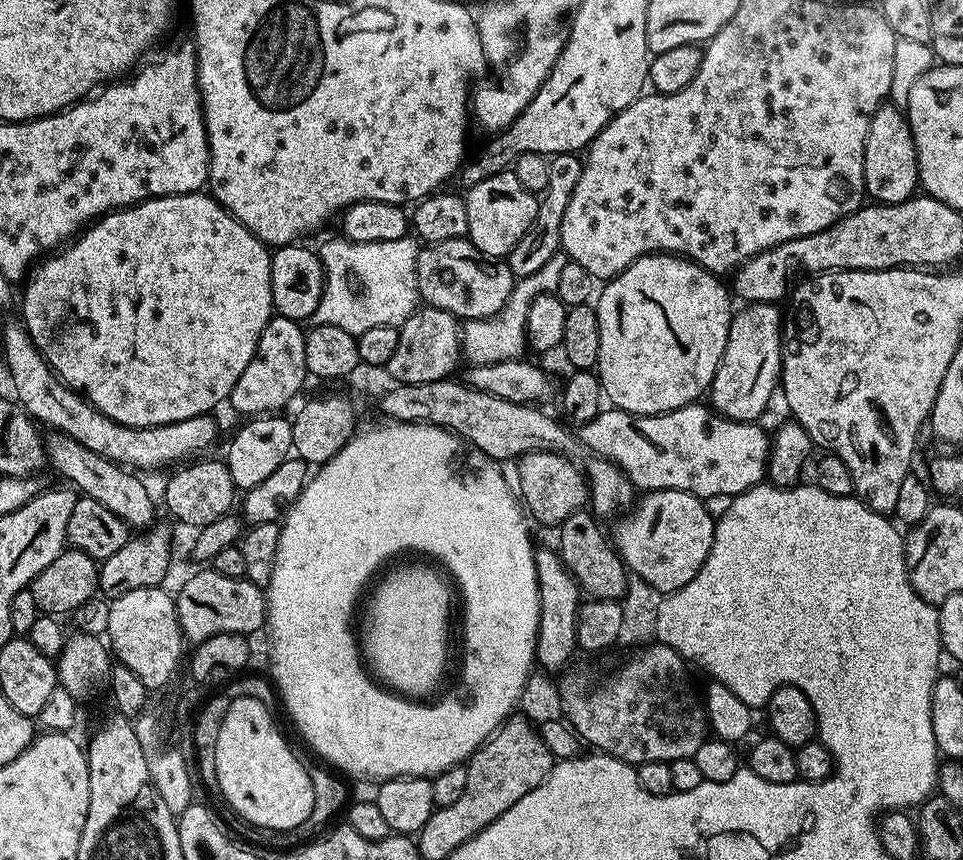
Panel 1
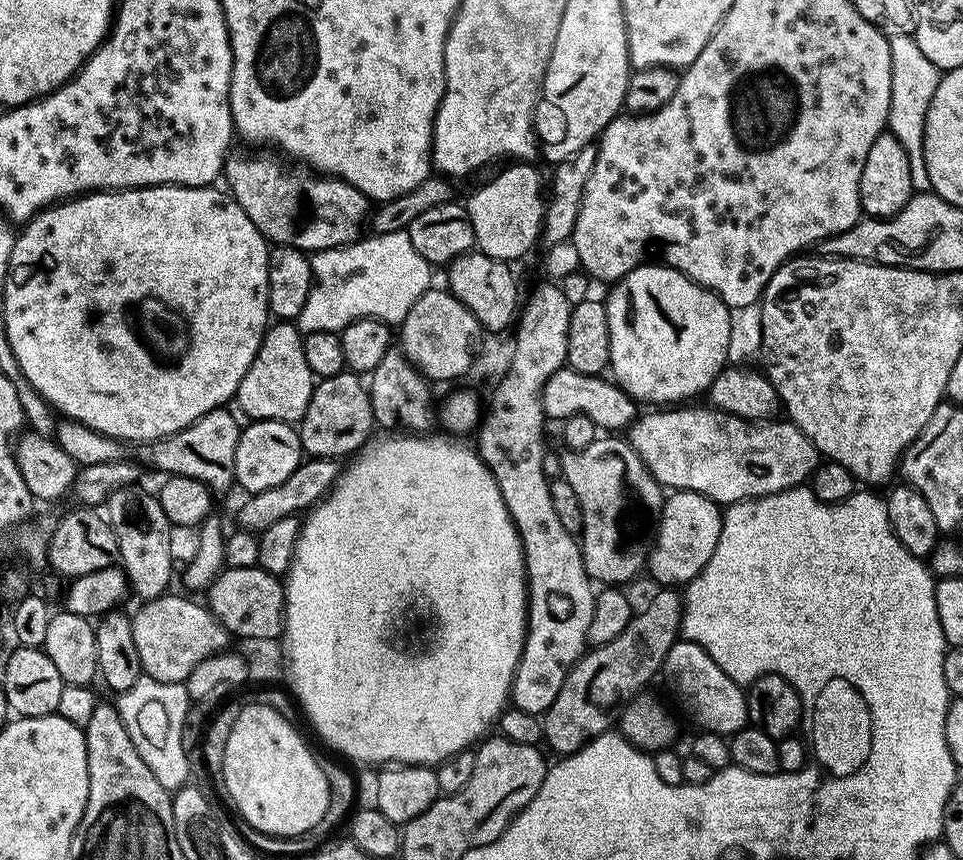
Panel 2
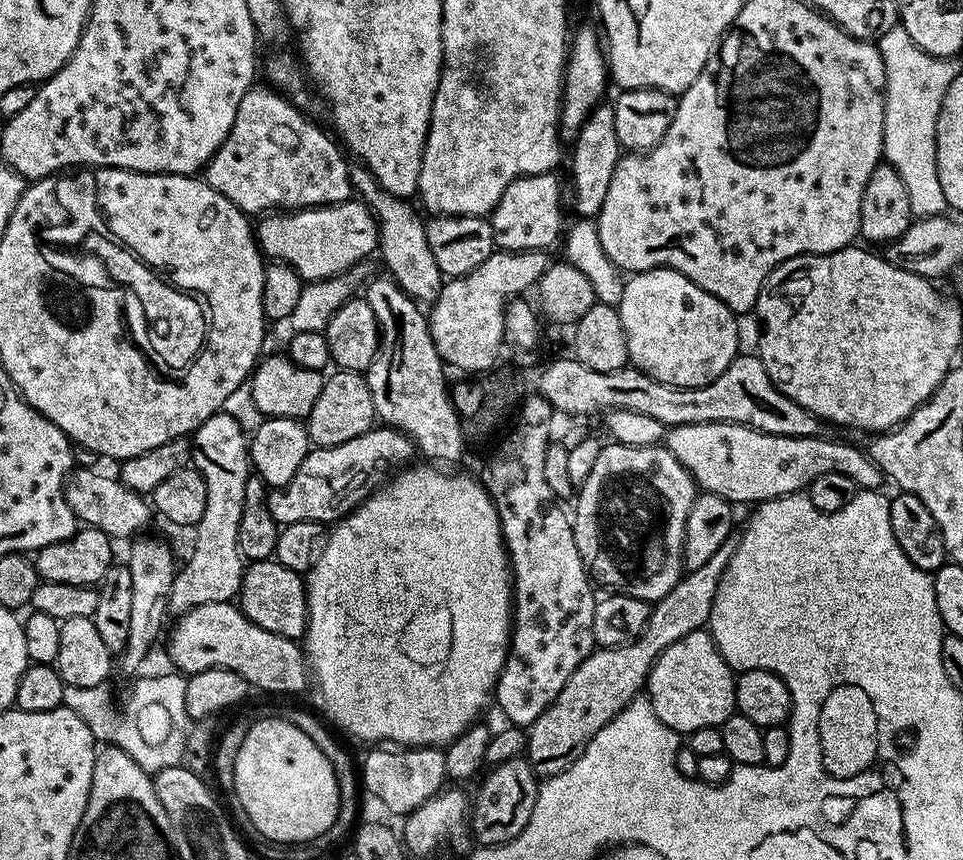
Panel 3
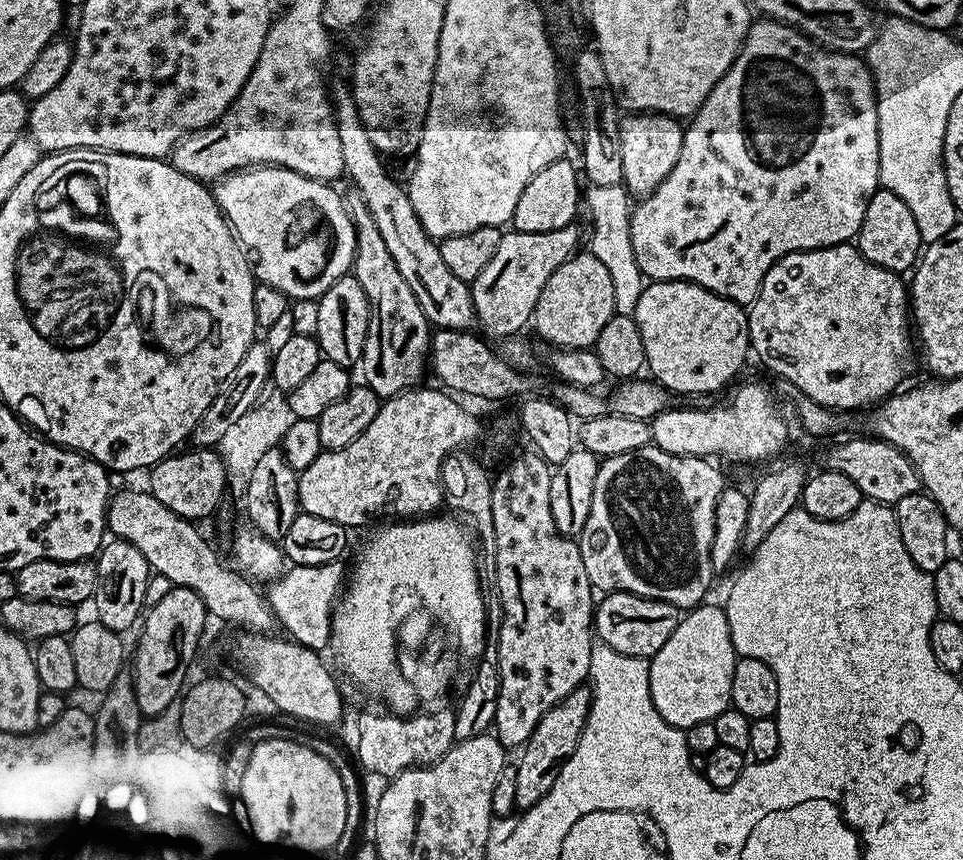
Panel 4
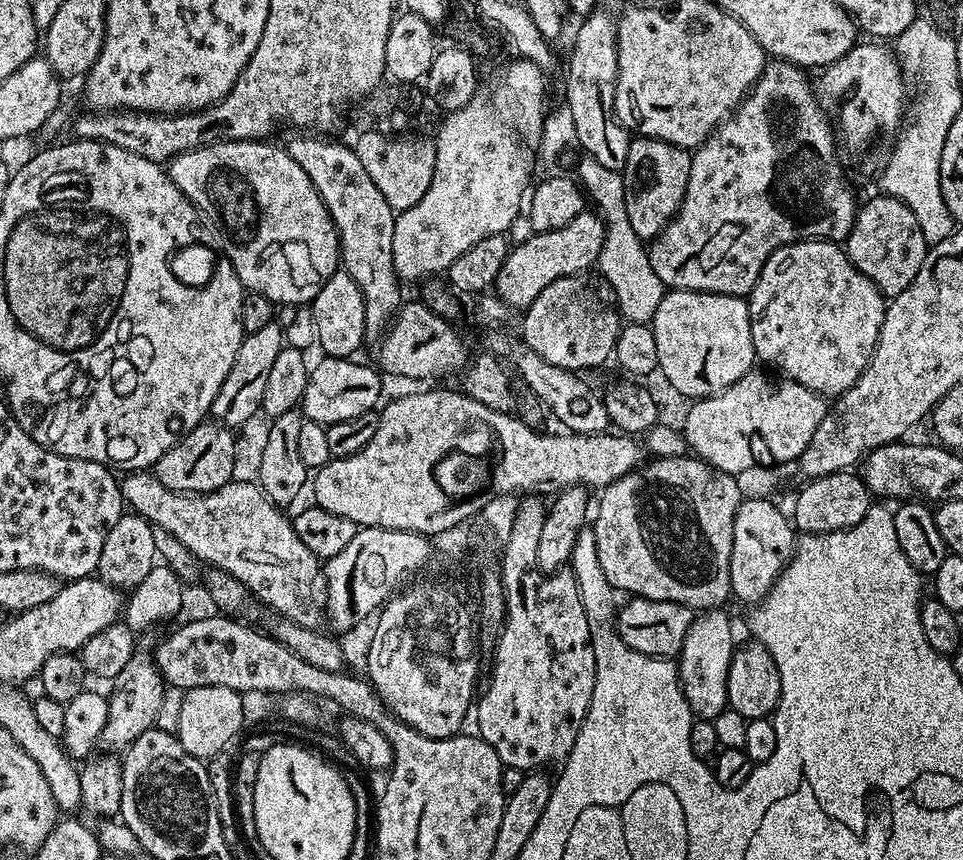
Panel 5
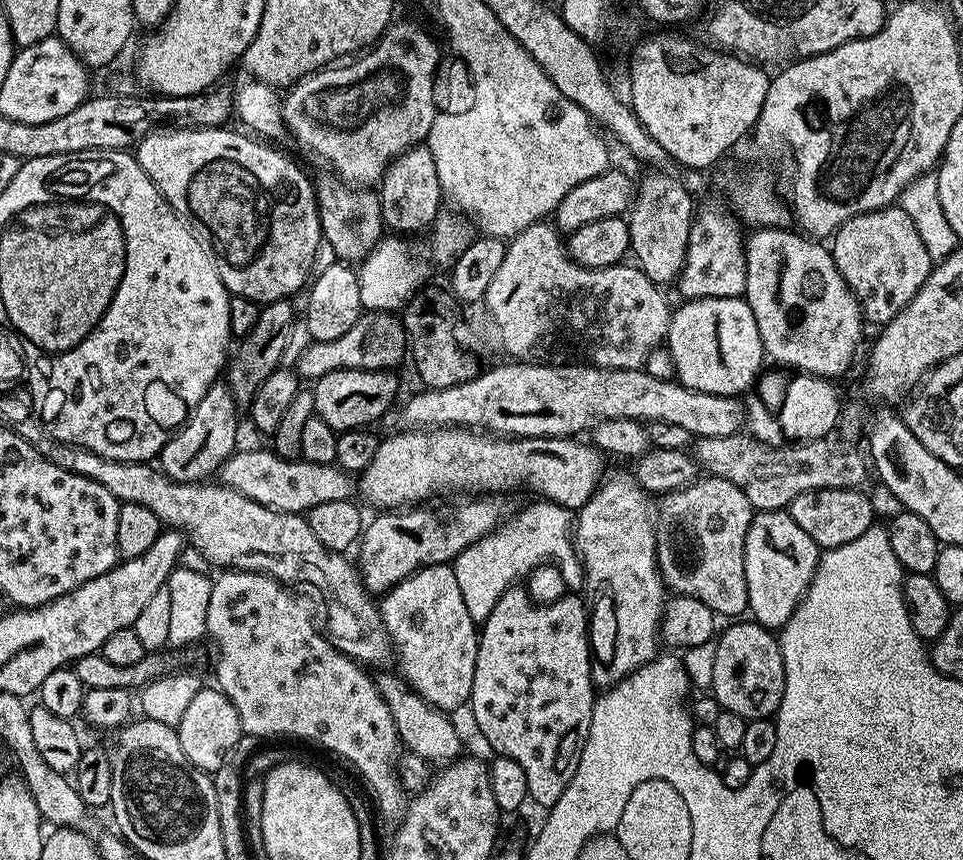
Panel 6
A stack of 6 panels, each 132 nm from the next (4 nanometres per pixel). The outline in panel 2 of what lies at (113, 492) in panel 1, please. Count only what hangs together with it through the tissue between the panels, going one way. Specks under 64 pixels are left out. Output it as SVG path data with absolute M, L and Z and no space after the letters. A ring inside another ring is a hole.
M141 486L131 488L119 488L110 494L106 501L107 519L112 525L114 534L118 538L118 550L120 551L119 563L128 575L128 581L133 593L141 597L141 601L157 600L159 596L169 591L168 583L172 580L172 532L174 526L166 518L166 510L162 510L162 502L155 491L147 492Z

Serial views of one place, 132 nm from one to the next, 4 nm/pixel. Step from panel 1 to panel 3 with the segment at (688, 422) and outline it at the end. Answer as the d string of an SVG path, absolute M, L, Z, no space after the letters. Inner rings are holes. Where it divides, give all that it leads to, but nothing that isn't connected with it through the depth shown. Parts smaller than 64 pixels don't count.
M714 422L713 424L683 424L677 428L668 428L666 432L666 447L670 454L674 454L674 458L678 458L678 462L691 474L692 479L696 481L697 489L705 492L713 492L718 494L723 500L731 502L733 505L748 504L747 506L755 506L766 500L773 500L779 496L788 496L792 492L804 492L810 482L814 482L814 478L818 478L818 474L846 474L846 478L850 478L850 482L856 484L860 490L876 490L881 487L882 473L877 464L868 457L867 451L863 447L855 448L852 444L839 444L836 440L824 440L823 435L819 436L775 436L769 432L760 432L756 428L747 428L745 424L723 424L722 422Z

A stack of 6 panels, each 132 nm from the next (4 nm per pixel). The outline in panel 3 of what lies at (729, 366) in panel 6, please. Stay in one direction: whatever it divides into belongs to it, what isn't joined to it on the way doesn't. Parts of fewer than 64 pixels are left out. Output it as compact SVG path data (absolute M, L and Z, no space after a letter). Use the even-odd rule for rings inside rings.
M673 268L629 275L618 307L631 367L639 368L658 382L675 388L706 386L738 355L737 313Z

